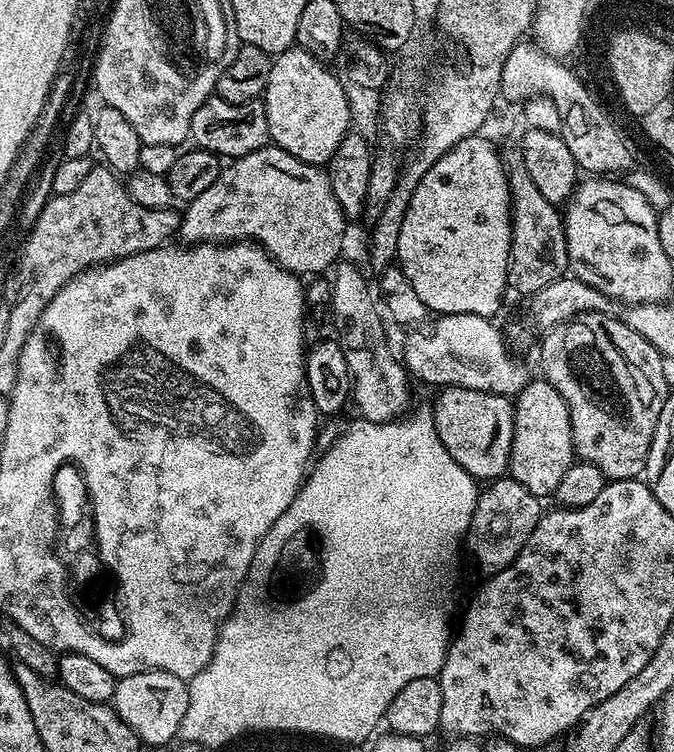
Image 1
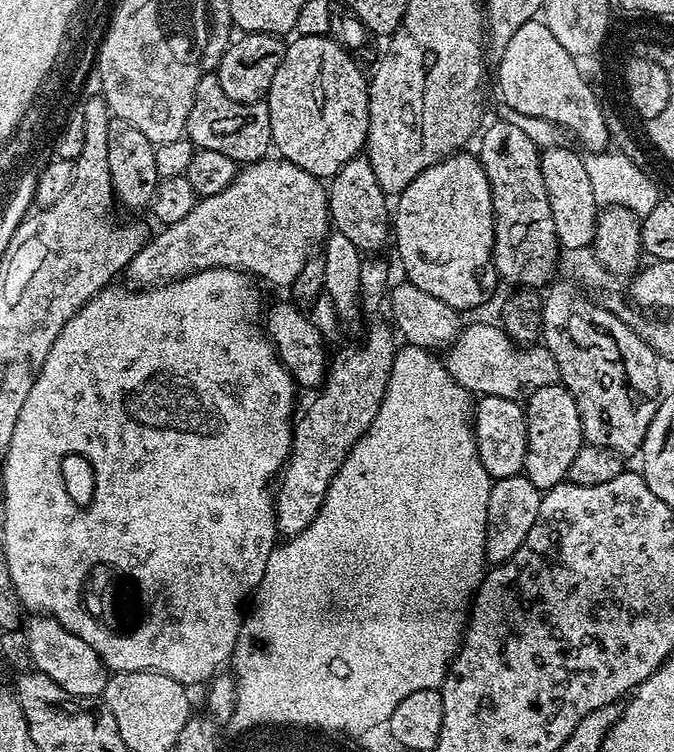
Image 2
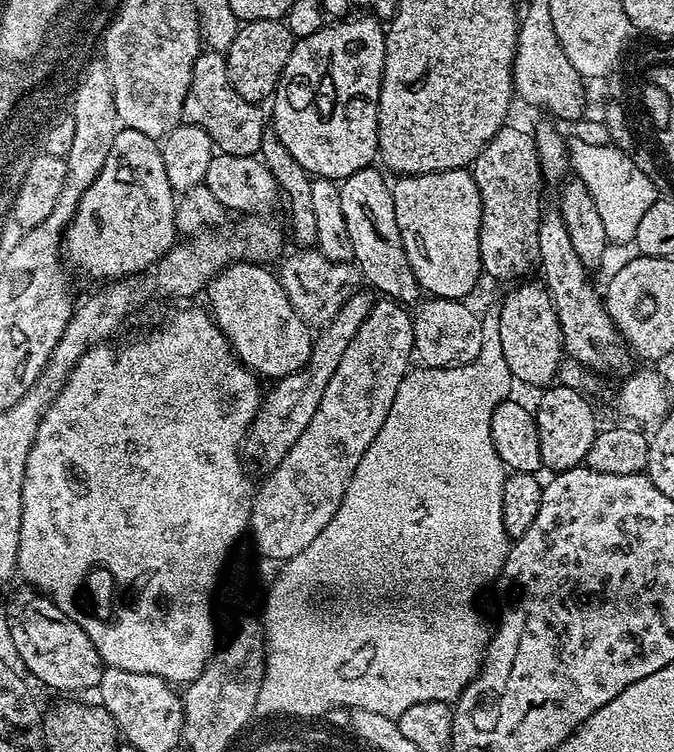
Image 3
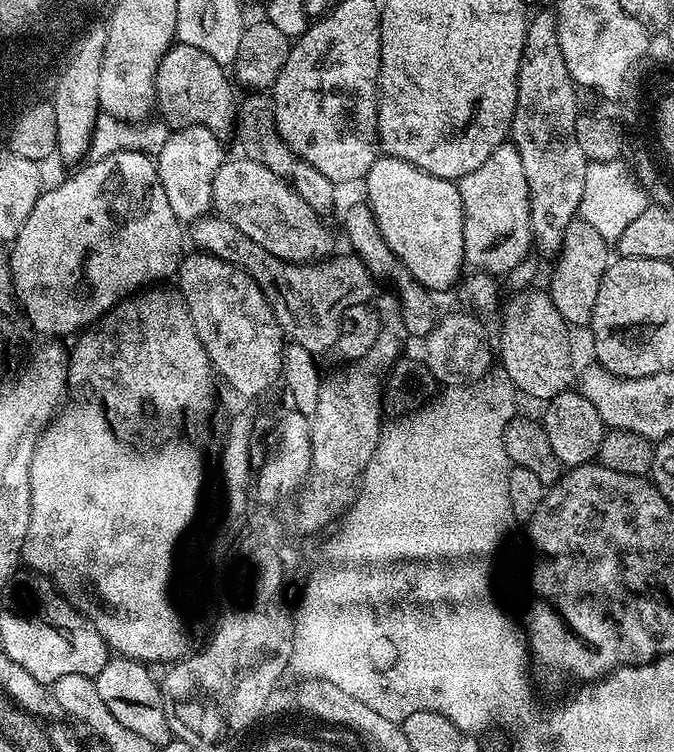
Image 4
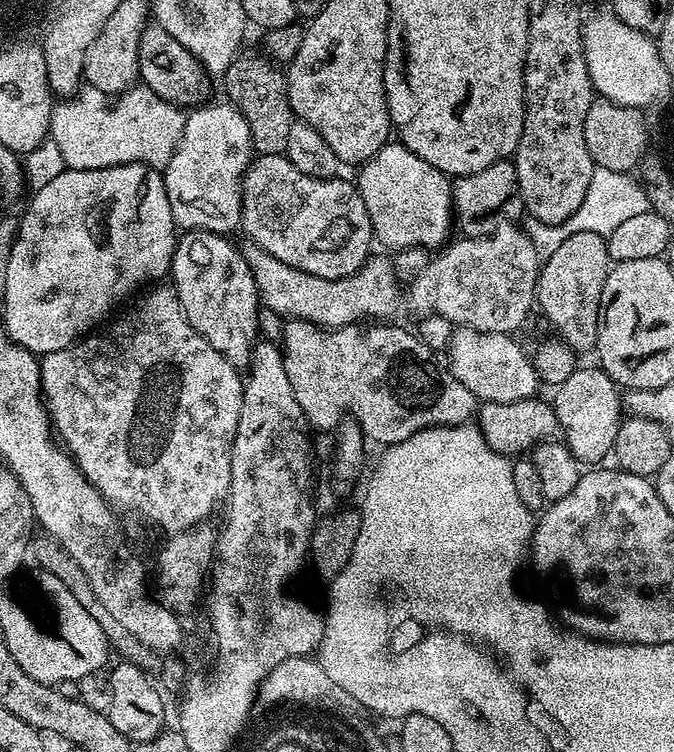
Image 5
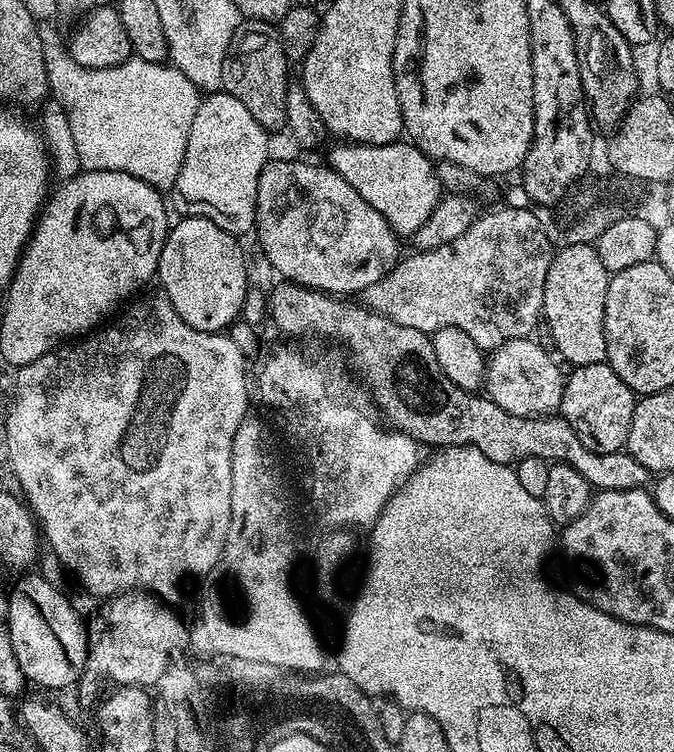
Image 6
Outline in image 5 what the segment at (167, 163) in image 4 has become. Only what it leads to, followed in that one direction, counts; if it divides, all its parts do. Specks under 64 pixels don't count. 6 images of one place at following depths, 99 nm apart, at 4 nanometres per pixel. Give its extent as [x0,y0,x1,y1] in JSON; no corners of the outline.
[162,102,254,234]

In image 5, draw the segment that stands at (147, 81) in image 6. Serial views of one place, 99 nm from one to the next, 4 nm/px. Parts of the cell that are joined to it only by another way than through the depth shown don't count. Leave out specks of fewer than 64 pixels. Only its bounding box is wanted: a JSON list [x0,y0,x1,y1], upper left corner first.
[49,84,185,170]

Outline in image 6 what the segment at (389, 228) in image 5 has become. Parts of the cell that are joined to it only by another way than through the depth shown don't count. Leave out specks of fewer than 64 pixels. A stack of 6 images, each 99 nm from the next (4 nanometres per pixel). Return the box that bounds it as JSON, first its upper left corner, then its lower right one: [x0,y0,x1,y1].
[330,142,442,238]

